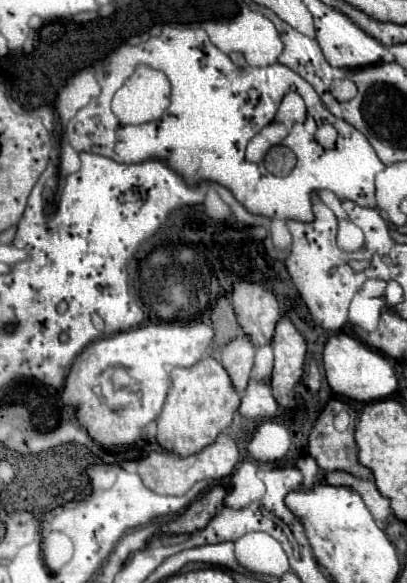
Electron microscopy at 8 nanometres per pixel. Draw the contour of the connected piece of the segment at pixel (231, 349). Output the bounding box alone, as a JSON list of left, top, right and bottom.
[221,335,255,395]

